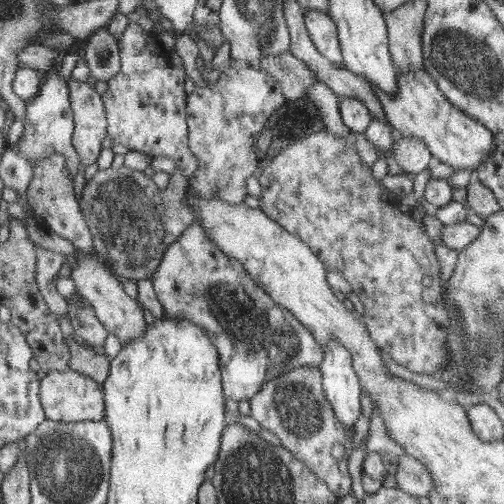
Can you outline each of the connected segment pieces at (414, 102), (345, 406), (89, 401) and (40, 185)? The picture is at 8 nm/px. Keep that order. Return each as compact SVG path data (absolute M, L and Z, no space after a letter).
M425 70L398 72L400 89L393 95L373 87L382 105L387 122L393 126L400 137L416 137L422 140L432 155L456 170L476 170L485 164L496 149L493 131L477 119L470 118L449 101Z
M330 341L323 346L324 360L318 370L324 376L324 391L329 403L333 406L338 420L345 427L354 427L352 424L360 416L360 384L357 372L352 368L352 355L350 351L338 341Z
M70 368L64 371L50 371L42 378L41 399L42 406L45 406L46 418L51 421L96 422L104 419L105 398L102 398L100 384Z
M54 153L52 156L33 164L33 179L23 194L35 210L35 214L39 215L41 221L45 222L46 225L48 224L52 232L70 241L78 252L94 258L98 255L94 250L92 234L84 220L84 215L81 213L81 205L74 197L73 180L69 176L71 174L67 169L66 157L63 154Z

